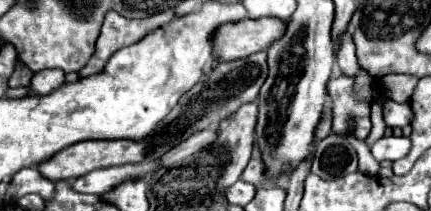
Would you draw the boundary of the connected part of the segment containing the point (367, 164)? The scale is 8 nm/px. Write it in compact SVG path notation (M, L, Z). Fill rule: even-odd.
M349 133L347 140L351 145L354 145L358 156L359 170L365 174L377 174L379 164L375 162L375 158L371 154L369 146L365 146L363 141L359 141L353 133Z

